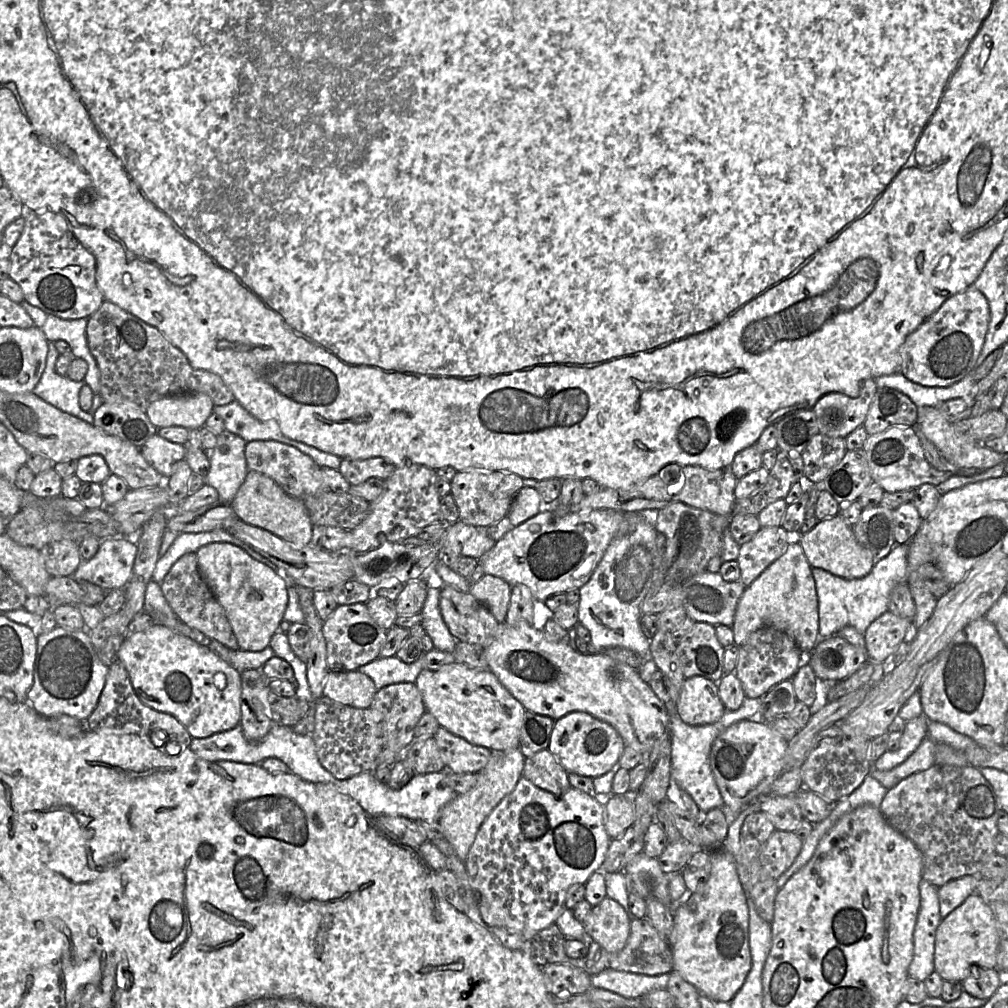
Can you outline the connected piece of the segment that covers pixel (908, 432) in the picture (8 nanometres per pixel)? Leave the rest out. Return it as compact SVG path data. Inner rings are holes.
M893 427L883 433L869 435L863 449L873 481L885 492L917 489L926 483L937 486L954 475L952 472L939 471L929 464L924 456L916 427Z

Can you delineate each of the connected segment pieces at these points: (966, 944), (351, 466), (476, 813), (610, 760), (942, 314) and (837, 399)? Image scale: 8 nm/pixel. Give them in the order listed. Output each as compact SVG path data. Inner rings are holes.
M977 893L951 911L936 930L934 971L944 981L962 982L973 967L996 968L999 943L997 921L990 905Z
M381 457L365 459L342 459L340 474L351 485L357 485L369 478L386 480L395 470L395 465Z
M520 748L513 750L491 750L488 763L478 774L475 786L464 794L457 794L441 810L438 823L444 837L453 846L457 857L465 861L476 834L487 816L499 802L516 787L523 777L525 757Z
M577 711L555 720L548 749L568 773L596 778L618 764L625 747L614 727L586 712Z
M973 285L947 299L941 307L910 333L900 348L900 372L910 381L929 387L948 387L970 373L982 351L990 322L987 298Z
M866 379L862 381L860 393L855 398L839 392L831 392L819 398L812 408L816 417L819 434L845 439L856 428L863 426L876 391L877 385L875 380Z

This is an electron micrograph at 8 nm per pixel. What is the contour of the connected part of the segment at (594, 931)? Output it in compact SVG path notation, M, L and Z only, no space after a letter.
M606 896L592 907L583 922L587 938L608 952L619 952L630 935L630 919L623 906Z

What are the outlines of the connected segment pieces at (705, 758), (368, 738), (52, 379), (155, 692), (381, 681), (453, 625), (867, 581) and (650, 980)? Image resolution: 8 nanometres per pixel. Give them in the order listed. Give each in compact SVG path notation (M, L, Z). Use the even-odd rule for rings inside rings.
M745 697L743 704L735 711L726 710L722 718L714 723L701 726L691 726L683 722L677 712L677 703L672 699L665 705L669 715L669 731L672 740L671 777L686 791L698 805L707 813L715 808L722 808L724 800L716 784L710 763L710 752L715 739L729 726L741 720L753 719L762 707L763 697Z
M323 696L315 703L312 737L321 765L336 779L348 779L370 771L376 757L385 748L383 715L372 708L354 708Z
M48 341L45 369L32 393L54 407L93 424L94 416L82 410L79 404L79 392L86 383L84 380L72 381L66 376L57 374L55 363L59 356L54 343Z
M152 624L143 632L125 638L121 643L117 659L124 665L132 687L140 701L157 711L174 716L192 738L206 738L218 732L236 727L241 718L241 672L232 667L207 647L160 624ZM223 673L227 685L223 690L216 688L214 677Z
M424 654L413 663L405 663L398 657L378 657L357 670L370 677L377 690L398 683L415 683L419 673L425 669Z
M443 585L440 588L439 608L457 641L478 644L483 648L493 642L498 621L488 607L469 592Z
M895 543L890 553L877 561L868 575L859 579L845 579L826 570L812 568L818 598L819 639L836 635L848 625L864 634L875 619L888 611L894 587L900 583L907 583L908 550L908 543Z
M605 969L591 976L591 982L594 987L634 999L640 999L643 995L653 990L665 989L668 980L668 973L650 976L613 969Z

